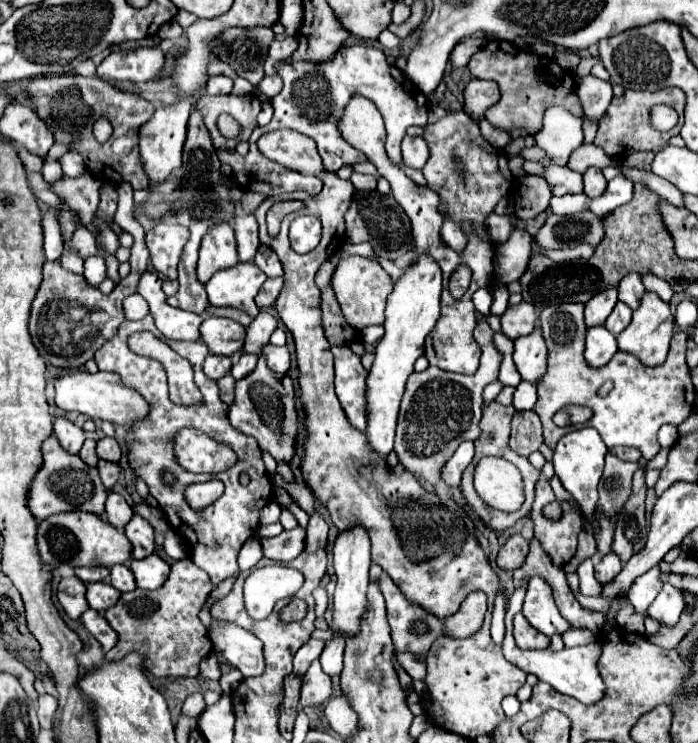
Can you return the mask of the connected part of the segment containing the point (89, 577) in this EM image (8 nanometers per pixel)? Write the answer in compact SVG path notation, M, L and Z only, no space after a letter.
M76 568L76 576L84 582L84 584L90 584L90 582L104 582L110 578L110 568Z

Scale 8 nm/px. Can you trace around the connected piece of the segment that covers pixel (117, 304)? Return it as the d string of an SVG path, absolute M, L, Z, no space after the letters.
M120 184L118 188L118 210L116 210L116 224L130 232L134 236L134 246L130 254L130 274L122 278L116 288L104 296L94 286L86 284L84 278L78 274L72 274L60 266L58 260L44 264L44 280L36 292L36 298L32 302L32 314L30 314L30 336L34 346L38 348L40 356L50 362L52 366L66 368L66 370L78 370L84 366L84 362L92 360L96 350L102 348L104 342L116 336L118 324L124 320L122 312L122 300L128 294L136 292L136 282L140 280L140 274L148 270L148 248L144 242L144 228L132 218L134 200L132 200L132 186Z

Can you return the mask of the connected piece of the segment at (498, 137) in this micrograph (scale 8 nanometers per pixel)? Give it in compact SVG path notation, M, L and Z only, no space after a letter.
M484 118L484 120L480 120L478 122L478 126L480 126L480 130L482 130L482 136L490 142L490 144L494 144L494 146L498 146L498 148L504 148L512 138L508 138L508 134L504 134L504 130L492 130L492 124Z

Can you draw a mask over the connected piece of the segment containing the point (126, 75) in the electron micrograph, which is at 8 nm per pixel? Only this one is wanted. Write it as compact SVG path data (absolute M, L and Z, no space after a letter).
M142 46L128 52L112 52L96 68L102 80L120 80L144 84L150 80L160 80L166 56L160 46Z

